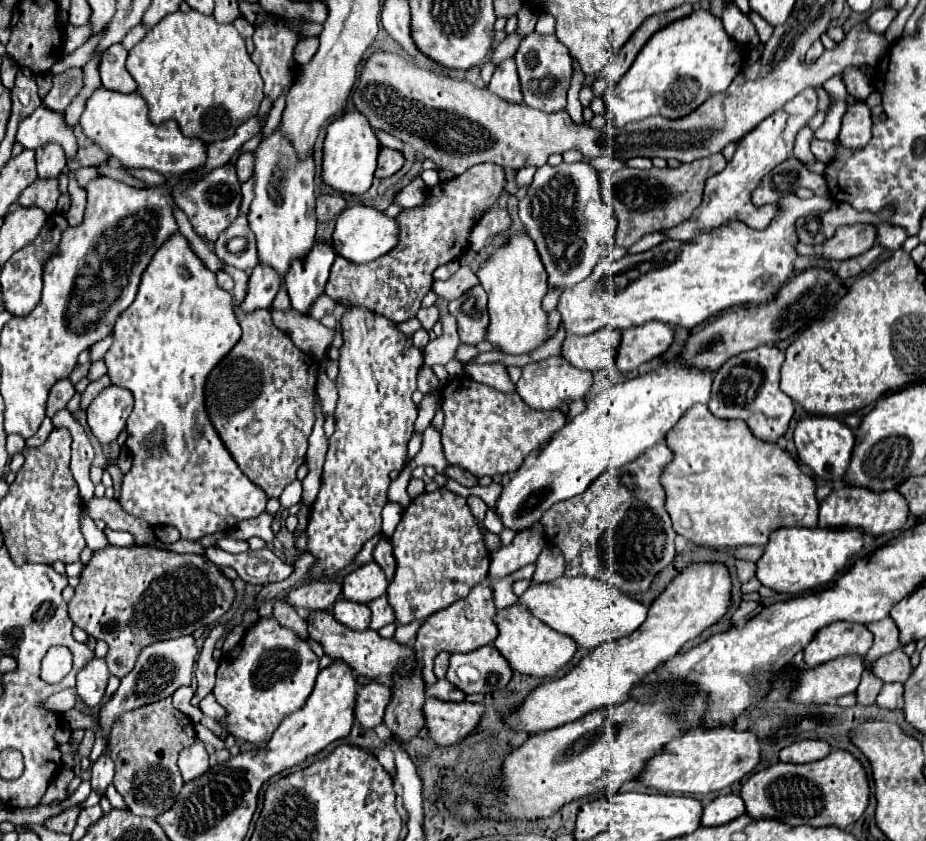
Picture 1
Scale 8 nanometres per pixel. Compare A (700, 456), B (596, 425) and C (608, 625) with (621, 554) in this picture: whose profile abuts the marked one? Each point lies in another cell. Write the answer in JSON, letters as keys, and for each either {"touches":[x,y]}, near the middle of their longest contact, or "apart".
{"A":{"touches":[662,489]},"B":{"touches":[596,478]},"C":{"touches":[601,581]}}

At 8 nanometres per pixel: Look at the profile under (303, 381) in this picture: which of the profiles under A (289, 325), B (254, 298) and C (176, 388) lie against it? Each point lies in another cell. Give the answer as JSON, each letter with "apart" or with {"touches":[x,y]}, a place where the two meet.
{"A":{"touches":[292,339]},"B":{"touches":[255,310]},"C":{"touches":[212,423]}}

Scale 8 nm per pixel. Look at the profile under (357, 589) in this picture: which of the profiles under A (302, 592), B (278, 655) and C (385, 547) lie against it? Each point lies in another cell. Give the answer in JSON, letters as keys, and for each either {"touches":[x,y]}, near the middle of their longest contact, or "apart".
{"A":{"touches":[341,588]},"B":"apart","C":{"touches":[381,569]}}

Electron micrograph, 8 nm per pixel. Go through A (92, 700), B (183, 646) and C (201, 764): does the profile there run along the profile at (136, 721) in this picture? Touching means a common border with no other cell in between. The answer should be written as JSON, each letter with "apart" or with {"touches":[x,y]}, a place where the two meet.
{"A":"apart","B":{"touches":[133,710]},"C":{"touches":[178,757]}}

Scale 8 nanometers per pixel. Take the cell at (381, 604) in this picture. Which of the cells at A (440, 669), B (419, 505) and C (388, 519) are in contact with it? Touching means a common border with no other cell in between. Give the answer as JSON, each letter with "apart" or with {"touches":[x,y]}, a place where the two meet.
{"A":"apart","B":{"touches":[391,607]},"C":"apart"}

